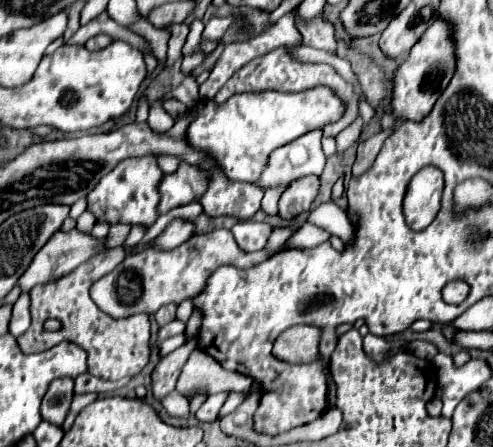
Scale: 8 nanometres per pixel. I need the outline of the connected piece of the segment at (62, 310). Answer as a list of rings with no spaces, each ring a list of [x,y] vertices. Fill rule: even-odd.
[[[122,247],[100,251],[88,263],[76,267],[76,271],[70,271],[64,275],[64,279],[56,279],[56,283],[44,283],[40,287],[34,287],[30,291],[30,313],[32,313],[32,325],[30,329],[18,339],[18,345],[22,353],[40,353],[46,349],[52,349],[60,341],[72,341],[78,347],[84,347],[88,353],[88,373],[96,375],[106,381],[118,381],[122,377],[134,377],[138,375],[150,357],[150,319],[148,315],[132,315],[126,319],[110,319],[106,313],[98,311],[96,303],[90,299],[90,287],[92,283],[108,275],[112,269],[116,269],[122,259],[126,257]],[[46,319],[58,319],[62,321],[62,329],[56,333],[50,333],[44,329]]]

